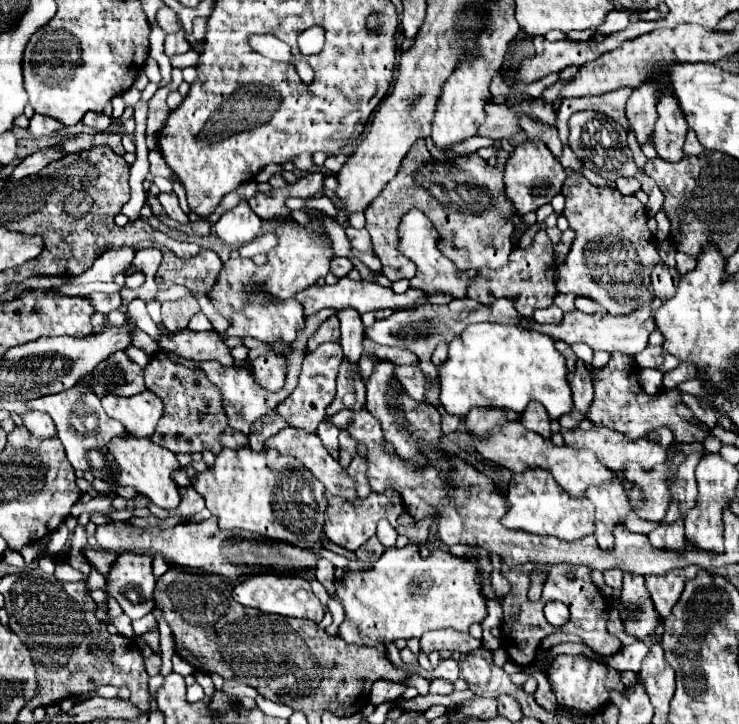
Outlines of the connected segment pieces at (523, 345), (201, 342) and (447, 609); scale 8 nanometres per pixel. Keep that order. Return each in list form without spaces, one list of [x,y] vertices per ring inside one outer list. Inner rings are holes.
[[[477,323],[469,325],[461,333],[459,339],[449,343],[449,357],[439,367],[439,381],[441,381],[441,403],[447,413],[465,417],[473,407],[493,407],[493,409],[511,409],[521,413],[529,401],[539,401],[551,419],[559,419],[561,415],[573,409],[573,395],[567,381],[567,365],[565,357],[555,349],[555,341],[547,335],[537,331],[525,331],[521,327],[507,327],[507,325],[491,325],[491,323]]]
[[[163,323],[157,325],[161,331],[159,347],[171,349],[179,357],[193,359],[193,361],[219,361],[221,365],[235,365],[235,359],[231,355],[231,349],[225,345],[225,341],[215,331],[191,331],[191,329],[179,329],[175,333],[167,331]]]
[[[417,545],[391,547],[385,549],[373,569],[345,573],[341,582],[334,580],[334,585],[345,609],[345,623],[339,625],[339,637],[347,643],[375,647],[395,639],[421,637],[431,629],[451,627],[455,631],[467,631],[469,625],[481,623],[487,617],[477,569],[445,549],[433,549],[427,559],[421,559]]]

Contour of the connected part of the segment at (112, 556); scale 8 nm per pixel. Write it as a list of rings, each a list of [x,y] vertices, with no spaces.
[[[88,549],[84,555],[89,564],[93,565],[107,577],[111,565],[117,560],[118,554],[112,550],[106,549]]]

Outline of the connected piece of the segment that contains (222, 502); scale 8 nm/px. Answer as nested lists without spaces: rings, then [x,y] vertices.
[[[249,447],[237,451],[223,449],[215,457],[213,467],[195,475],[193,487],[205,499],[207,509],[219,519],[221,529],[243,529],[281,543],[293,543],[293,529],[321,529],[325,523],[327,499],[323,485],[311,477],[311,473],[307,473],[295,459],[281,457],[273,449],[263,453],[255,453]]]

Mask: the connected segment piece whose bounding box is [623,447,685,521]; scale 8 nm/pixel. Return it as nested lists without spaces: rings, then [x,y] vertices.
[[[673,447],[673,457],[671,463],[661,463],[655,465],[649,471],[637,469],[637,465],[627,463],[623,469],[625,479],[631,485],[639,485],[645,495],[647,495],[647,505],[645,509],[641,509],[637,515],[641,519],[651,519],[651,521],[661,521],[665,517],[665,513],[669,511],[669,507],[673,505],[671,499],[671,481],[669,481],[669,471],[677,471],[679,465],[685,461],[685,453],[677,447]]]

